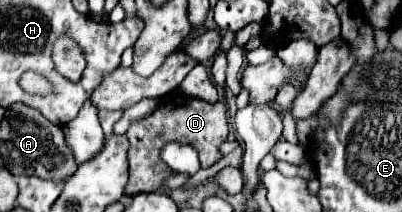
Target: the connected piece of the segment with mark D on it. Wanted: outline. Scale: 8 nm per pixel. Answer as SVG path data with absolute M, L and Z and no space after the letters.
M171 94L151 116L133 122L131 128L127 130L131 148L129 148L129 182L125 186L125 194L137 196L141 192L161 190L163 182L176 173L159 158L159 148L163 148L167 142L175 140L193 146L199 152L201 166L209 168L219 160L219 146L227 140L227 134L229 124L227 108L223 102L207 104L199 98L191 98L185 94Z

